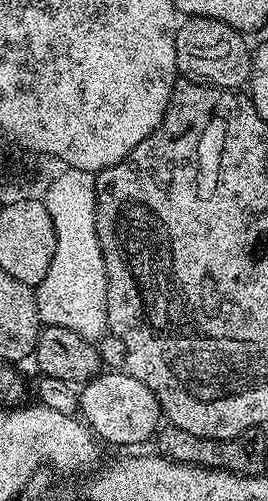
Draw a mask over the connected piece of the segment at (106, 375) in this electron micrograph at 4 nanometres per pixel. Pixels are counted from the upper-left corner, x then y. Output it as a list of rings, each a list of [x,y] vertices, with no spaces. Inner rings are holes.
[[[101,372],[89,382],[83,383],[78,390],[80,396],[79,413],[89,430],[101,443],[109,442],[112,446],[136,446],[153,437],[162,425],[160,405],[142,384],[142,380],[134,380],[127,372]]]

